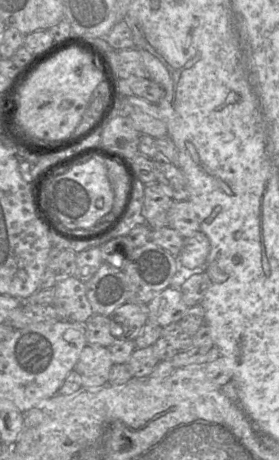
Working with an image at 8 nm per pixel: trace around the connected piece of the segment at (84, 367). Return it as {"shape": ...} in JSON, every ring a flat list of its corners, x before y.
{"shape":[[87,344,80,353,74,370,81,377,85,389,99,389,108,384,113,366,111,353,107,347]]}

